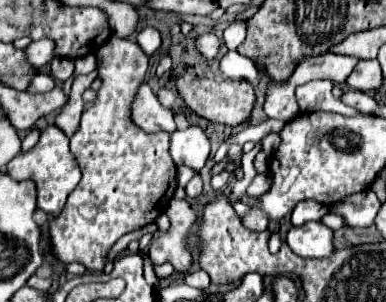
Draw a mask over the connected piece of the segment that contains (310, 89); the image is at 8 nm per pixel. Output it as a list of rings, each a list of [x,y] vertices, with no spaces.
[[[310,81],[304,83],[296,89],[296,99],[300,105],[302,113],[314,111],[314,109],[324,109],[324,111],[334,111],[340,115],[358,115],[362,111],[344,105],[340,99],[332,97],[332,81]]]

